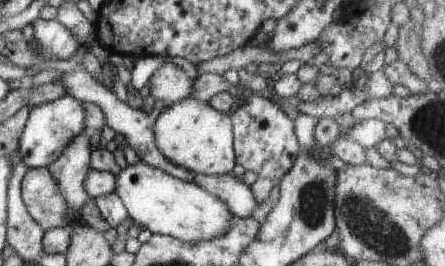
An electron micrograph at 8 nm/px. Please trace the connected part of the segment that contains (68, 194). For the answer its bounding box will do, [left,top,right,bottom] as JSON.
[48,129,94,213]

